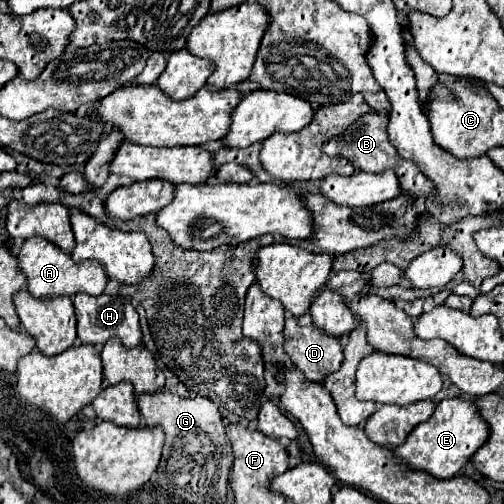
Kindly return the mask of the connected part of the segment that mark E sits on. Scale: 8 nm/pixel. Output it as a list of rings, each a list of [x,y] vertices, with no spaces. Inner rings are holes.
[[[446,397],[438,403],[432,417],[420,423],[408,435],[404,445],[394,449],[394,453],[412,469],[426,471],[440,479],[450,479],[470,461],[476,449],[480,449],[484,441],[488,441],[488,433],[488,423],[476,411],[474,401],[466,401],[462,397]]]

